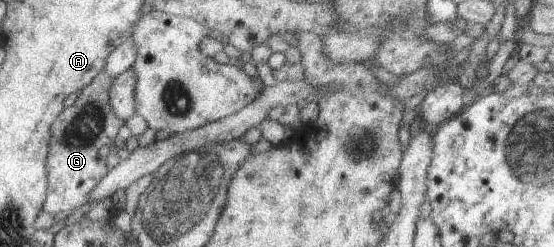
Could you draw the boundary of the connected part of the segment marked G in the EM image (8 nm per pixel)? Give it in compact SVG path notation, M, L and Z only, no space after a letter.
M103 69L86 86L72 106L68 106L54 120L50 128L50 151L46 160L48 191L43 211L55 215L59 212L71 214L88 202L88 194L108 174L106 158L111 154L110 146L115 142L120 128L125 124L110 107L110 90L115 78Z

